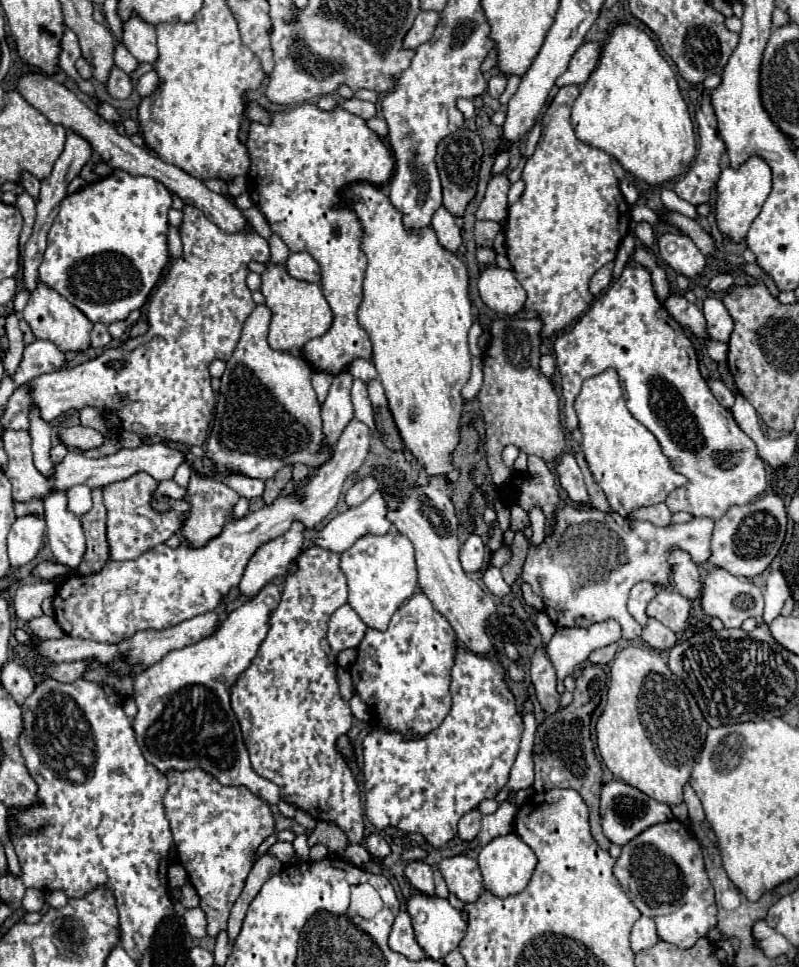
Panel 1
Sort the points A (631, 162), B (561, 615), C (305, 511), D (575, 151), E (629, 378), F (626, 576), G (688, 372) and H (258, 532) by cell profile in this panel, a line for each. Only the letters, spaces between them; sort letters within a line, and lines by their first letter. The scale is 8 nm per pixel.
A
B F
C H
D
E G

